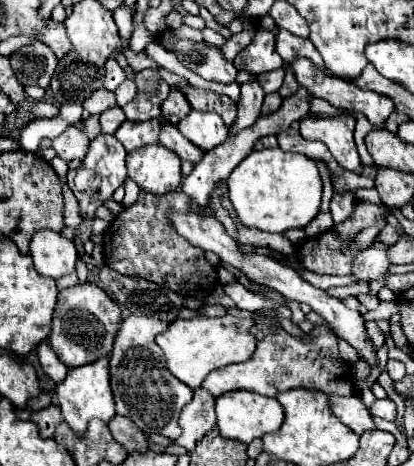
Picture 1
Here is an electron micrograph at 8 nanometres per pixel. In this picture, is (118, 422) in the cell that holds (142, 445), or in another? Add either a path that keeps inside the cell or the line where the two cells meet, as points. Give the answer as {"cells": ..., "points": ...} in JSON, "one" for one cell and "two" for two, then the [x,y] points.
{"cells":"one","points":[[132,433]]}

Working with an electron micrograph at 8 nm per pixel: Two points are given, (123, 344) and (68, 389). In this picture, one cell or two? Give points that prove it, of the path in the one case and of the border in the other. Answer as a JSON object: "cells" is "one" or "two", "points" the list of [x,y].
{"cells":"two","points":[[109,356],[110,385],[112,388],[115,410],[117,414]]}

